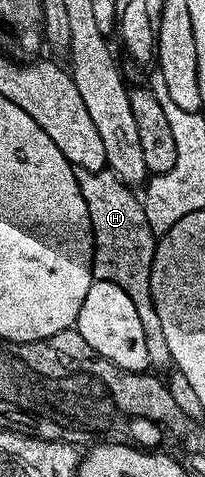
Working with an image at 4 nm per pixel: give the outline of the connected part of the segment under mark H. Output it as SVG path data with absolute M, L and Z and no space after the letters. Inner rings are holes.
M75 168L75 177L77 186L81 186L81 198L85 198L91 219L92 277L121 286L121 290L125 290L125 294L133 298L133 306L137 306L137 315L141 317L141 330L145 330L149 365L170 365L169 346L165 343L165 334L161 334L161 318L157 318L157 310L151 297L151 267L155 257L157 237L152 234L149 222L145 218L140 197L134 196L136 193L110 170L90 172L84 168Z

